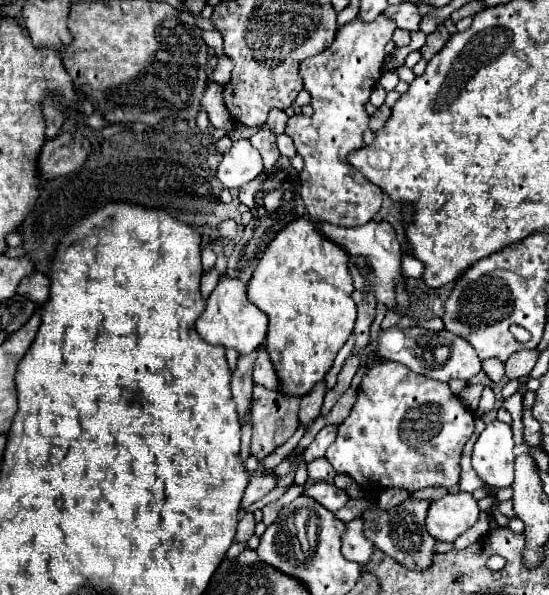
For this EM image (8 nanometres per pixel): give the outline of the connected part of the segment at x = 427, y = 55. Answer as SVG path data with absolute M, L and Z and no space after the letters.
M440 24L432 34L428 34L428 40L426 40L426 44L420 48L420 52L422 52L422 58L424 60L430 60L446 42L448 42L448 38L450 38L450 32L446 30L446 26L444 24Z

